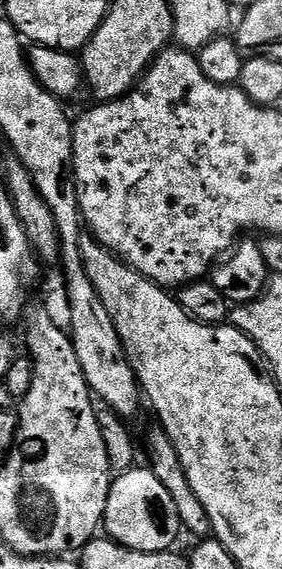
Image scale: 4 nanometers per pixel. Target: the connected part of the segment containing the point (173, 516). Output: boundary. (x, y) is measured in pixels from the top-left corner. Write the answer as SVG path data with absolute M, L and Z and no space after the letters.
M135 465L121 472L111 482L104 531L113 543L140 553L169 551L175 546L173 543L177 541L178 535L183 534L180 513L176 513L176 505L168 489L156 481L146 465Z

